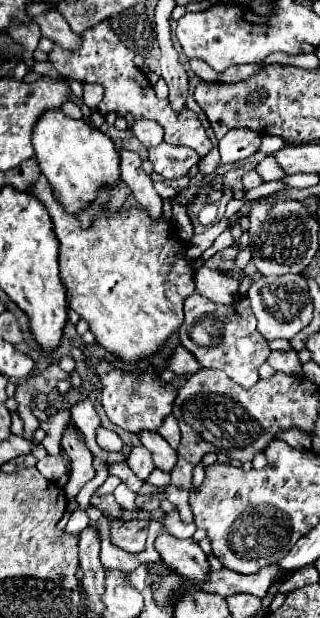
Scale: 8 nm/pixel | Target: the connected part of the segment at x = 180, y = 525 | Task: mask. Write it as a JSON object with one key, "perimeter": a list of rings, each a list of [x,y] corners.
{"perimeter":[[[177,510],[167,513],[166,516],[160,521],[171,535],[179,539],[190,538],[197,530],[195,523],[190,524],[184,523],[180,519]]]}

